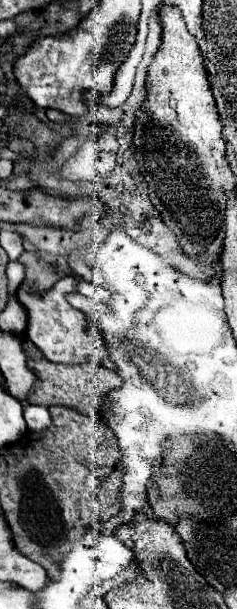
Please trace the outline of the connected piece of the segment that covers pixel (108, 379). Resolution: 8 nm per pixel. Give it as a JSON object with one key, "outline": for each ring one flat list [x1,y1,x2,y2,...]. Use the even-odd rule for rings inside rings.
{"outline":[[28,340,28,346,24,346,28,356,28,368,34,372,36,382,28,394,28,404,42,404,42,406,70,406,84,414,100,414,100,404,108,390,120,386,120,378,114,370,104,368,102,364,54,364,46,360,46,356]]}

